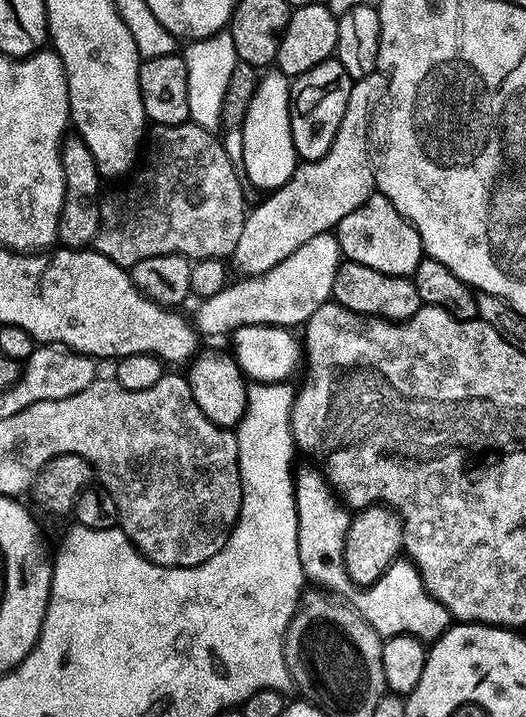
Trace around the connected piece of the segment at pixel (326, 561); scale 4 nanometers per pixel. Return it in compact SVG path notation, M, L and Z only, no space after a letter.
M308 466L304 473L296 476L296 505L298 506L298 558L302 558L302 570L309 585L323 590L337 598L350 599L351 607L359 612L362 619L381 638L389 636L416 636L425 642L435 642L445 636L454 621L451 614L436 601L426 590L423 578L416 569L411 559L401 558L396 565L384 575L377 584L371 584L368 588L360 588L348 579L348 572L344 569L344 539L352 525L353 513L342 503L336 495L331 484L324 479L323 475L315 467Z

